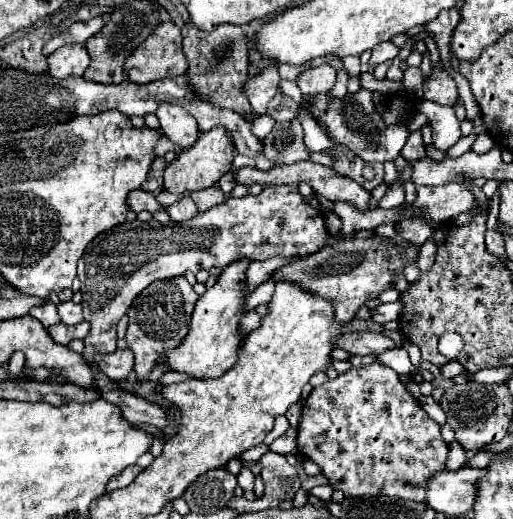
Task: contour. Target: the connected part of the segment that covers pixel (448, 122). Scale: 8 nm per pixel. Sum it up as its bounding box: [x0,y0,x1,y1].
[417,100,461,152]

